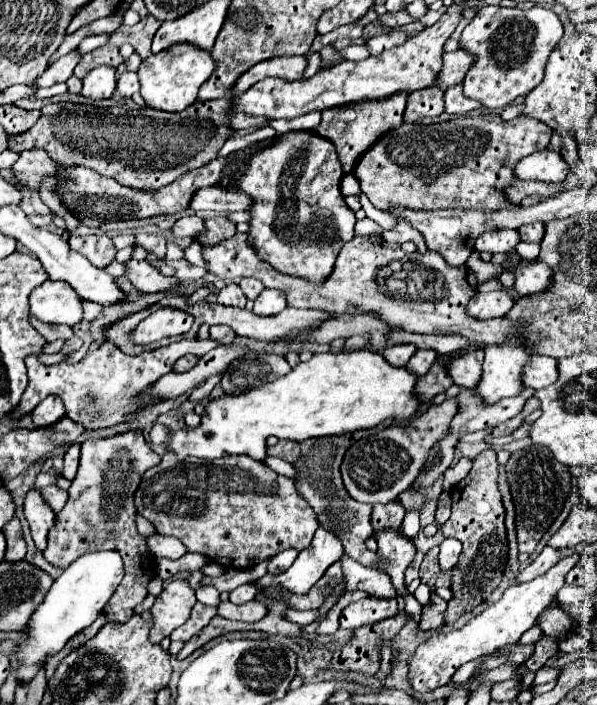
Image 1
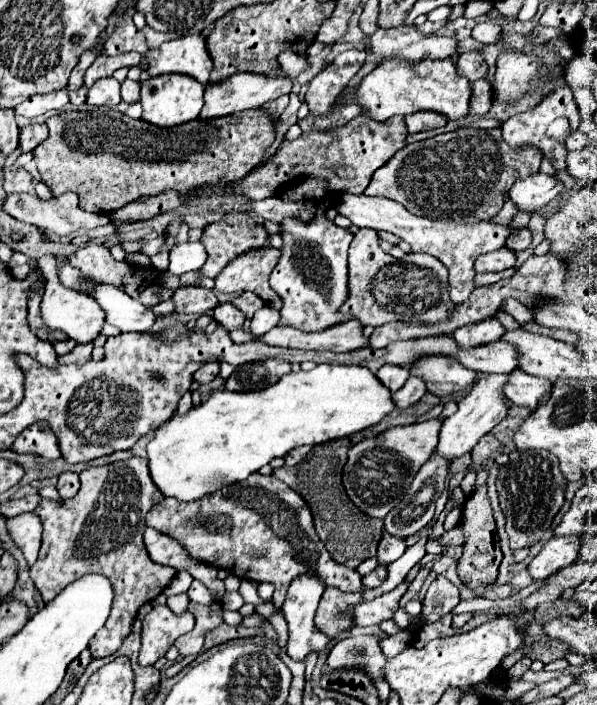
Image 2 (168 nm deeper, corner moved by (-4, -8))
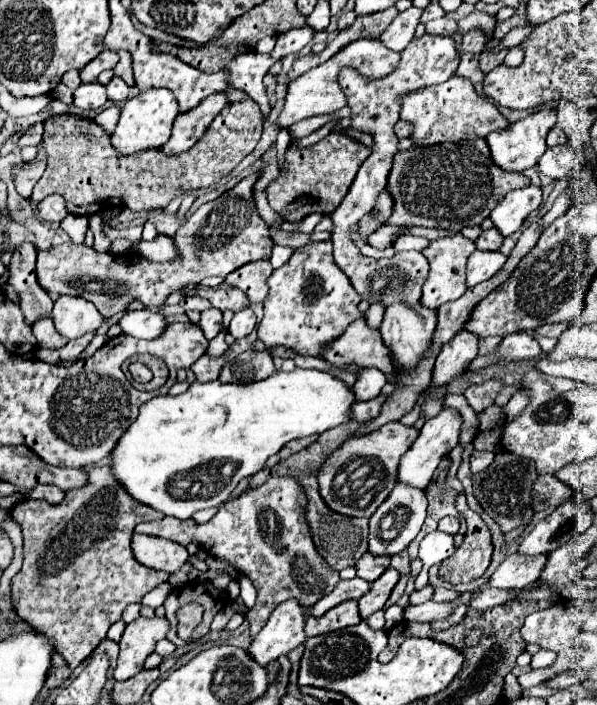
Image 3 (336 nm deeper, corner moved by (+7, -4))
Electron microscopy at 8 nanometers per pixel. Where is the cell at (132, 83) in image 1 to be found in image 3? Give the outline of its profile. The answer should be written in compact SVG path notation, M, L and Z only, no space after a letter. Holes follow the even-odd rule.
M113 76L113 80L107 84L107 98L109 98L109 102L123 104L127 100L127 96L129 96L129 86L121 78Z

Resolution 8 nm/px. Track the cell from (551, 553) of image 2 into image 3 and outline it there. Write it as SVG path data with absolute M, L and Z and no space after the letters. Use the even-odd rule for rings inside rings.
M511 554L499 564L487 584L499 590L523 590L525 586L537 582L545 566L545 558L545 554L533 558L521 558L521 554Z

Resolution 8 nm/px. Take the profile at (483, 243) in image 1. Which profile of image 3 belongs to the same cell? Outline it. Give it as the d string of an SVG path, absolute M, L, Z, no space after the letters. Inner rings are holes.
M475 250L467 262L467 286L477 286L479 282L489 280L493 274L497 274L501 270L505 260L507 258L501 252Z

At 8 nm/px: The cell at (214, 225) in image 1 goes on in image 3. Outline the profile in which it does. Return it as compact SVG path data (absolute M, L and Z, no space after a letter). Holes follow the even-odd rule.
M259 172L243 178L237 186L221 194L217 200L199 206L187 222L173 234L177 258L173 262L151 262L145 256L125 254L111 256L83 244L59 244L37 256L37 278L43 290L55 294L81 296L97 306L103 318L125 312L133 300L141 300L145 308L161 308L167 296L185 286L197 286L207 276L225 276L233 270L255 262L269 260L273 240L269 226L257 212L253 202L253 186Z

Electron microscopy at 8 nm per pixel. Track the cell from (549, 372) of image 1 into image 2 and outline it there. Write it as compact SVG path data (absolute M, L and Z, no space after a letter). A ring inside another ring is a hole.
M520 368L512 372L508 386L504 386L504 394L508 394L508 400L512 400L512 404L530 408L531 413L535 411L538 400L550 390L552 390L550 380L524 374L524 370Z

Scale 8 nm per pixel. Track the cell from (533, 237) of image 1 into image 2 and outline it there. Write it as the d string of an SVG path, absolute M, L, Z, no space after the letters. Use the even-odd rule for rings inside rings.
M520 228L516 230L516 234L512 234L512 238L508 238L506 248L518 252L518 250L526 250L532 244L532 234L528 228Z

